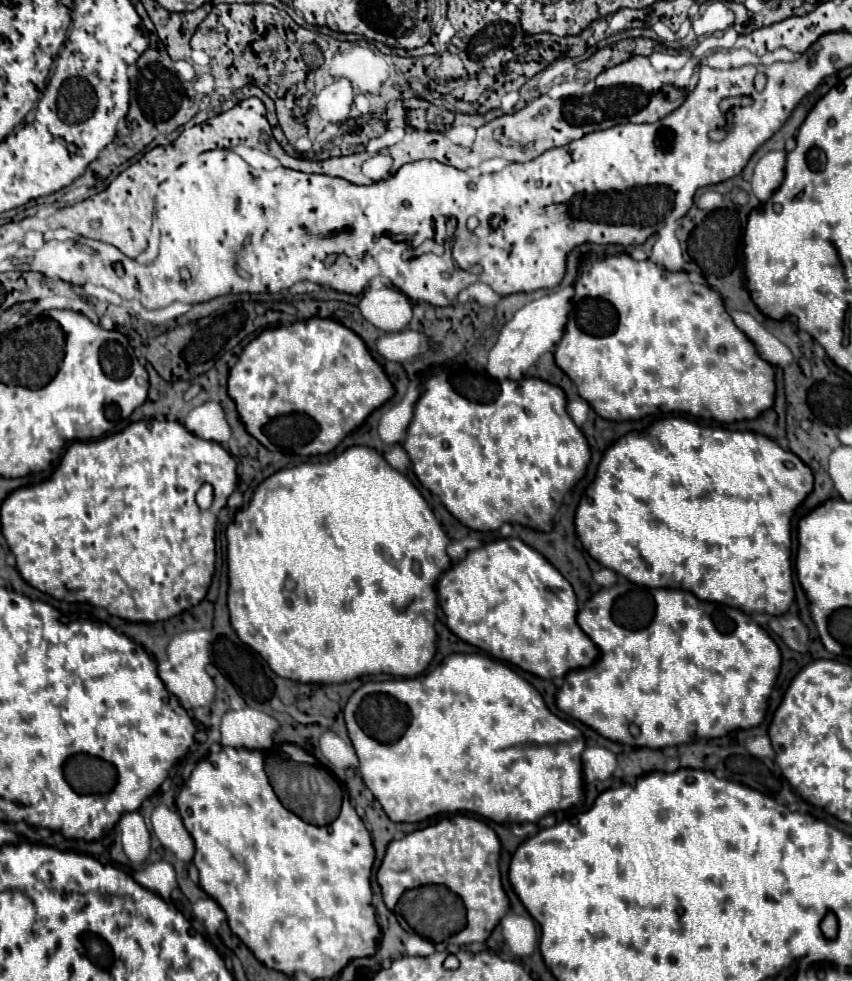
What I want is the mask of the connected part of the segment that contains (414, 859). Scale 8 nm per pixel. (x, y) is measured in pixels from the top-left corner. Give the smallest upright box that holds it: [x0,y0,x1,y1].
[376,815,508,945]

